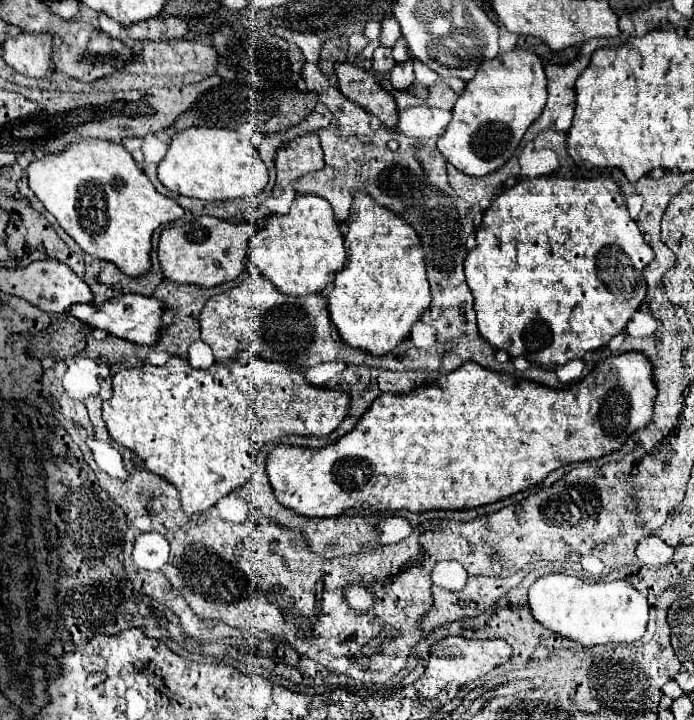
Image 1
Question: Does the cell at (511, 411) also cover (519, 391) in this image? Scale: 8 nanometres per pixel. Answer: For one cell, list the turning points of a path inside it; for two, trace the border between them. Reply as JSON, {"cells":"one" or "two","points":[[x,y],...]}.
{"cells":"one","points":[[516,400]]}

